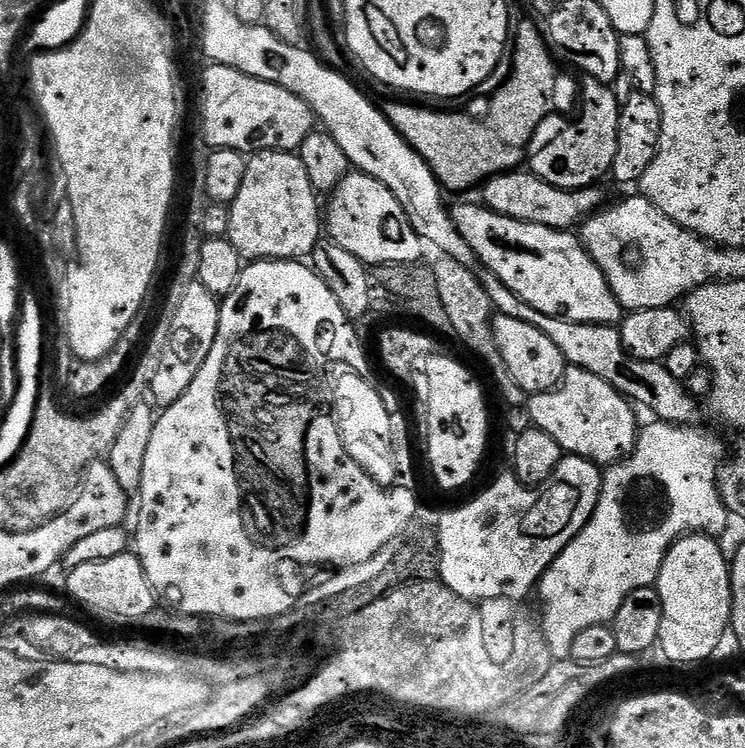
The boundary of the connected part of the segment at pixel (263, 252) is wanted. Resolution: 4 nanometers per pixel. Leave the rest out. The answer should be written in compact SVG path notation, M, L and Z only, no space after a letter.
M257 151L248 160L248 169L246 178L242 182L242 190L238 190L235 200L230 204L231 216L227 237L248 262L300 260L311 257L316 245L322 240L322 204L316 201L316 195L318 195L318 189L296 152Z

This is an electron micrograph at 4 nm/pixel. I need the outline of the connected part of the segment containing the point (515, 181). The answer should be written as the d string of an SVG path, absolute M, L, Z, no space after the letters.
M530 170L501 172L499 176L493 176L487 181L482 191L484 191L483 203L498 214L561 230L571 229L573 227L571 224L579 225L589 216L595 216L606 204L604 192L600 186L559 188L535 176Z

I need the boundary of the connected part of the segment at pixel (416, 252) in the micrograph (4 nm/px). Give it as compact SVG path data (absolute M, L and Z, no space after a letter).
M359 170L349 171L348 175L331 193L332 201L326 204L326 232L335 243L342 245L350 254L364 261L369 266L383 266L385 264L415 264L423 261L426 242L414 230L412 219L404 209L404 203L393 194L385 184L373 176Z

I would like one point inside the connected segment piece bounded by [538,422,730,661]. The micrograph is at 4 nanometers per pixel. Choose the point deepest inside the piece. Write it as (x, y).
(667, 487)

